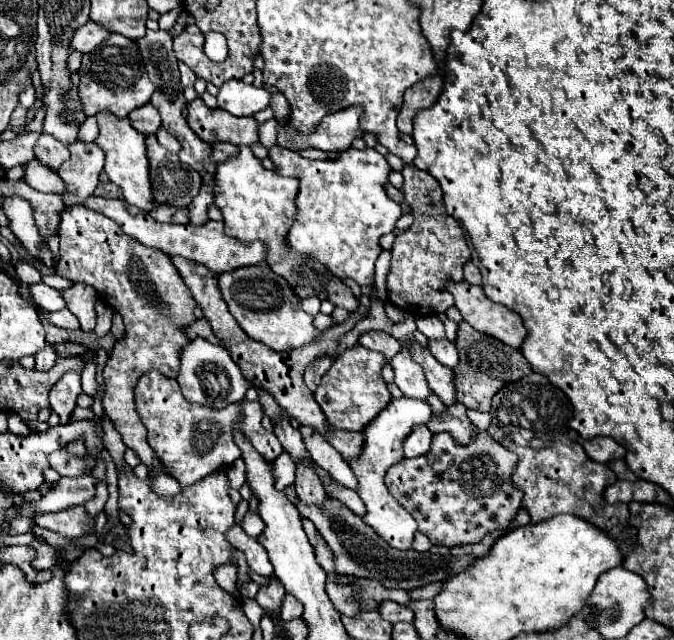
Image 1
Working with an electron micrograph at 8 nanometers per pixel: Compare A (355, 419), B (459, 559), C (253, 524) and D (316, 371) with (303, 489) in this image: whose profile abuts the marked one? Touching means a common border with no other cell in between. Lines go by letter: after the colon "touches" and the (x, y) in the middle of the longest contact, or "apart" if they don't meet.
A: apart
B: touches (311, 502)
C: apart
D: apart

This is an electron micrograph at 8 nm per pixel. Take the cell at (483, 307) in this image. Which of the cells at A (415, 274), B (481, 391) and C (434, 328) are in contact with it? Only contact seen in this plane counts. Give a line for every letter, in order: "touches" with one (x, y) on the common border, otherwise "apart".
A: touches (448, 291)
B: touches (490, 335)
C: apart

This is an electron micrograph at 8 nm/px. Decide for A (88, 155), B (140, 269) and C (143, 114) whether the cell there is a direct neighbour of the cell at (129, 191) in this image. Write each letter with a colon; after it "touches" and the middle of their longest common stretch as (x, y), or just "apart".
A: touches (102, 152)
B: apart
C: touches (135, 128)

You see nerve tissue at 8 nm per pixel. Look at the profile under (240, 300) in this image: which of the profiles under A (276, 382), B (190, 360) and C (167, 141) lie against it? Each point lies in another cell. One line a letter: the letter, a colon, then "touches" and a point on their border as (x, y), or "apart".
A: touches (250, 336)
B: apart
C: apart

